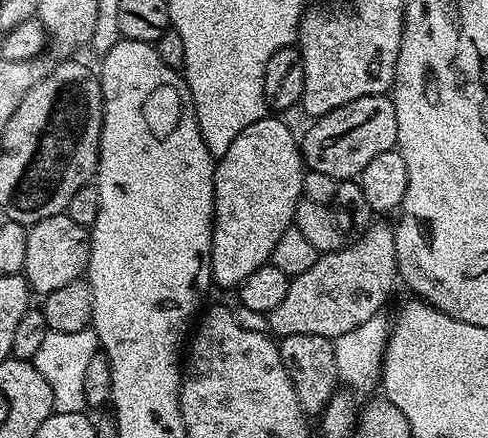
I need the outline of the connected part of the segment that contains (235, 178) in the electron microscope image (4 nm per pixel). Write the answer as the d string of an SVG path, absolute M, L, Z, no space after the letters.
M268 115L251 123L237 135L215 166L214 223L211 229L211 277L218 287L238 288L257 268L268 264L275 243L294 222L296 205L302 200L305 166L297 135L283 121Z

